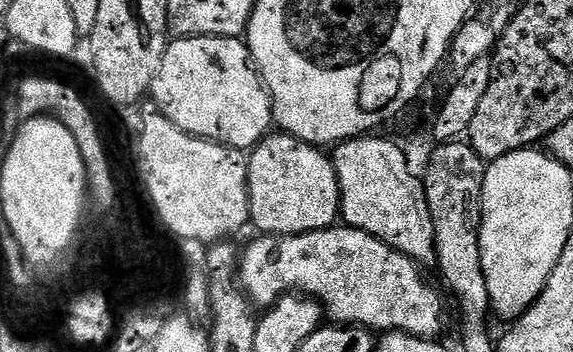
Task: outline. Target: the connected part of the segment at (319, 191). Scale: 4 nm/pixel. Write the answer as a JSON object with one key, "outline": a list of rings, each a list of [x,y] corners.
{"outline":[[[268,134],[254,145],[246,161],[248,170],[248,198],[250,199],[250,224],[267,236],[295,236],[335,227],[340,216],[340,186],[336,178],[334,161],[321,147],[305,144],[294,136]]]}

